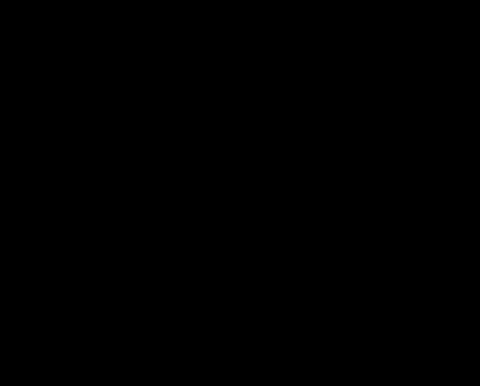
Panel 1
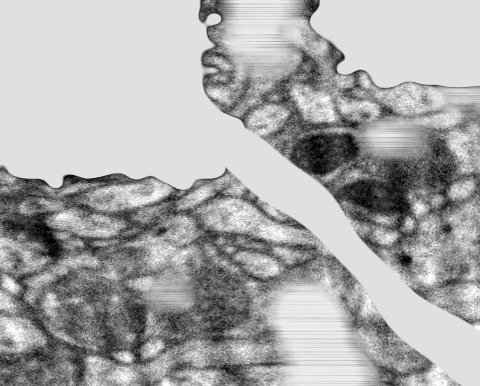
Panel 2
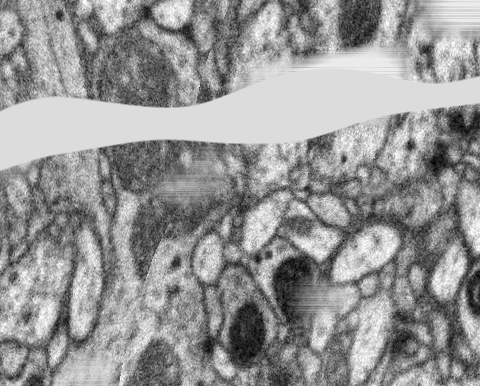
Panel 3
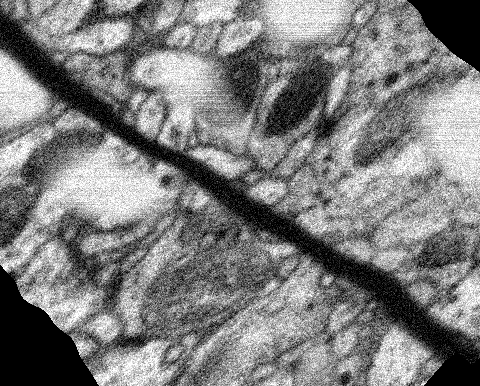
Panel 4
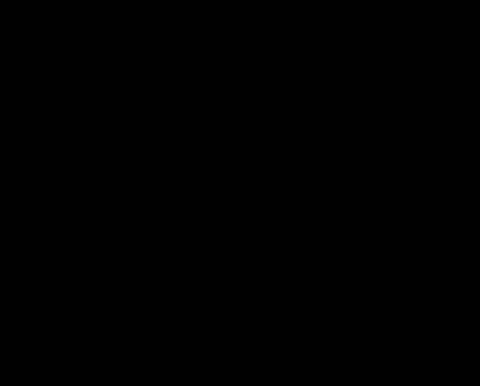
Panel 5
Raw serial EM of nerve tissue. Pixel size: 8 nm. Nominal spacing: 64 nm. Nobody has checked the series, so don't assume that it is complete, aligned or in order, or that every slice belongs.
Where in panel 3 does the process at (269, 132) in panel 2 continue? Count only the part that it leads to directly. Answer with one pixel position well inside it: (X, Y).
(328, 206)

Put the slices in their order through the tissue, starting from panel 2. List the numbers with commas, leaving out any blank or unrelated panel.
2, 4, 3

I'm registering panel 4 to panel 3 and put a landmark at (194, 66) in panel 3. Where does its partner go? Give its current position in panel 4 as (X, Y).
(137, 267)

